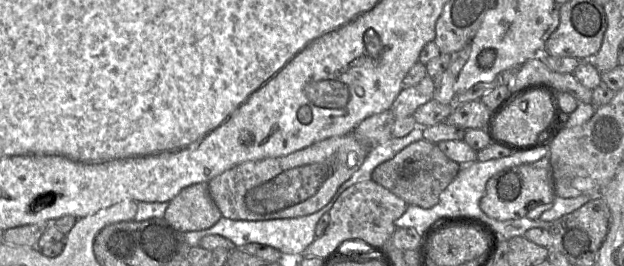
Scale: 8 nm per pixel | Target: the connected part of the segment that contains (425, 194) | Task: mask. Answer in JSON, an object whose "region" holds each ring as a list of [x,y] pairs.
{"region":[[[420,140],[409,144],[392,159],[378,165],[372,172],[371,179],[408,205],[428,209],[438,203],[440,194],[456,177],[460,166],[448,158],[436,143]]]}

